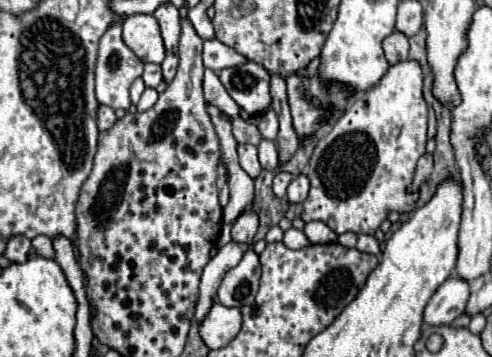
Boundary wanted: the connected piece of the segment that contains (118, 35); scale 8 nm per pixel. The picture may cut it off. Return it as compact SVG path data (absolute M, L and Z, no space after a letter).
M120 16L120 20L100 38L98 64L96 64L96 98L102 106L110 106L114 110L130 108L128 90L130 90L132 82L142 76L142 62L122 40L122 22L124 22L124 16Z

